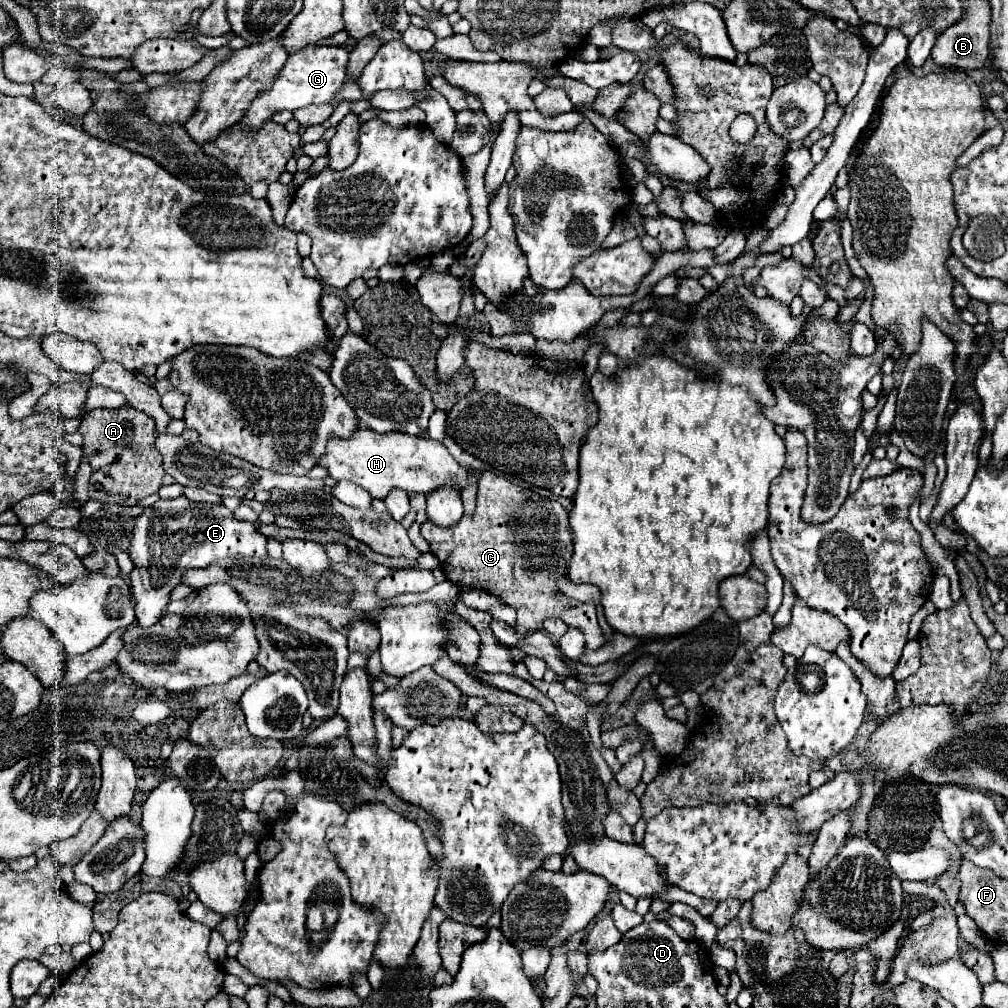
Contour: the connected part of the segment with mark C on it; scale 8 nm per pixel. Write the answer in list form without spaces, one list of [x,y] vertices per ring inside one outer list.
[[[483,472],[477,486],[477,510],[473,516],[463,516],[453,530],[441,530],[433,522],[421,526],[421,534],[439,558],[447,580],[461,590],[485,588],[485,592],[497,596],[511,608],[517,606],[515,612],[521,614],[521,626],[529,632],[541,630],[545,618],[561,618],[585,634],[589,650],[601,648],[605,636],[597,624],[595,604],[587,602],[569,608],[559,602],[557,580],[565,576],[567,560],[573,554],[567,510],[559,502],[523,490],[493,472]]]

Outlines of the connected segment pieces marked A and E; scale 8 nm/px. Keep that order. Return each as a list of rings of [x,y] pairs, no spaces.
[[[123,404],[115,410],[91,410],[81,416],[79,432],[83,434],[83,454],[91,464],[89,478],[89,498],[119,504],[135,506],[149,494],[155,494],[161,488],[163,458],[155,448],[155,420],[131,404]]]
[[[185,496],[175,500],[157,500],[153,506],[149,506],[141,516],[135,518],[135,530],[131,534],[131,546],[129,556],[133,560],[133,572],[129,574],[129,584],[135,600],[135,614],[139,626],[153,626],[159,622],[165,614],[165,608],[169,604],[169,596],[177,584],[181,584],[183,574],[191,568],[205,568],[211,562],[219,558],[229,556],[259,556],[267,558],[267,538],[261,536],[255,530],[257,524],[251,522],[239,522],[231,516],[231,510],[225,506],[213,506],[203,502],[191,502]]]

